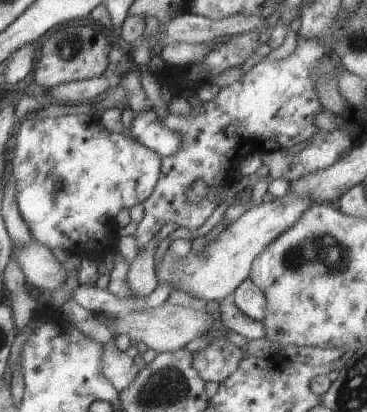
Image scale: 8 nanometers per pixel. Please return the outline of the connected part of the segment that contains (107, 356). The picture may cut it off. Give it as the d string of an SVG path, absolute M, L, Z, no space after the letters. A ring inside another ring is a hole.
M113 341L102 345L101 348L103 352L99 356L99 370L103 378L111 382L115 390L121 392L137 376L140 363L118 350Z

